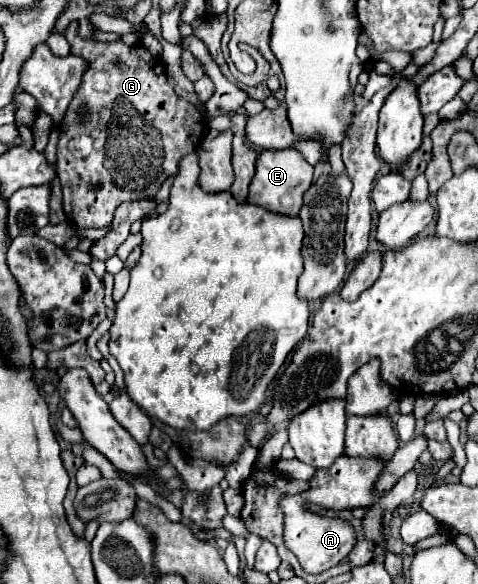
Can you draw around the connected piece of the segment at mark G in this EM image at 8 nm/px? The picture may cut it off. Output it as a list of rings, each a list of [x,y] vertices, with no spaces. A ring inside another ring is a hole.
[[[73,20],[63,32],[53,30],[67,38],[71,54],[85,58],[89,70],[81,82],[81,90],[73,96],[69,110],[65,112],[65,122],[61,126],[59,144],[57,144],[57,174],[63,186],[63,210],[75,226],[85,228],[107,228],[113,220],[113,212],[121,202],[137,198],[153,198],[161,184],[177,172],[179,160],[185,154],[195,152],[203,136],[203,118],[199,110],[177,96],[175,90],[167,84],[165,64],[161,56],[149,54],[141,44],[127,46],[125,42],[97,42],[91,38],[79,36],[79,22]],[[79,108],[87,110],[87,116],[79,118]],[[89,180],[99,180],[99,188],[89,188]]]

